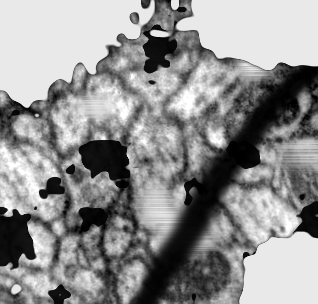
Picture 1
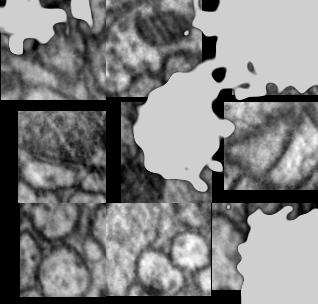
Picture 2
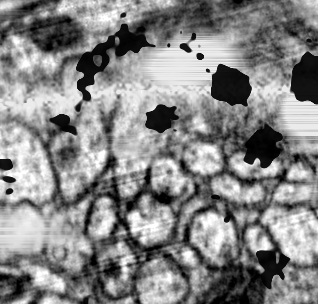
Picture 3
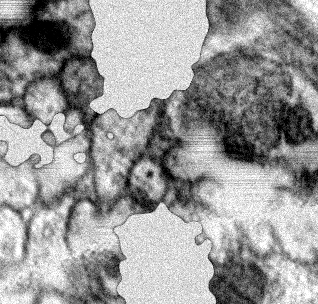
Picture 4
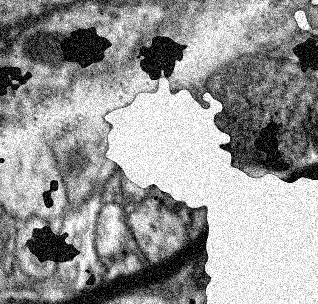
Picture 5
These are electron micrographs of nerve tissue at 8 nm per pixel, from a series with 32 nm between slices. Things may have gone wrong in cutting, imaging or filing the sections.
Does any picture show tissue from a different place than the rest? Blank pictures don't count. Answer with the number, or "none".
none

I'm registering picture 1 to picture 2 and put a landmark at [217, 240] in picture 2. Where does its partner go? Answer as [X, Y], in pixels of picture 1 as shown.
[27, 167]

